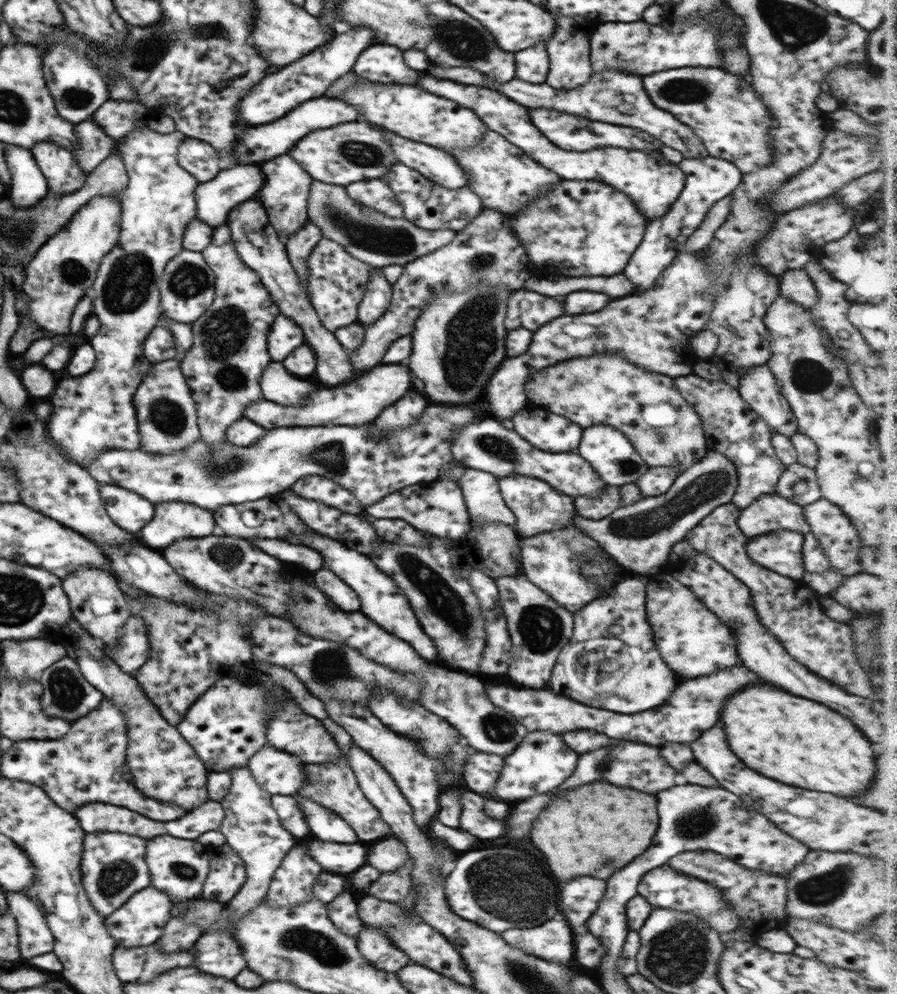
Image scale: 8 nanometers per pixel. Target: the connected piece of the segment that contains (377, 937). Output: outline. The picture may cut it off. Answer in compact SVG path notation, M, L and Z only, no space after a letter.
M363 927L356 939L362 956L380 970L395 973L411 962L410 957L380 930Z

